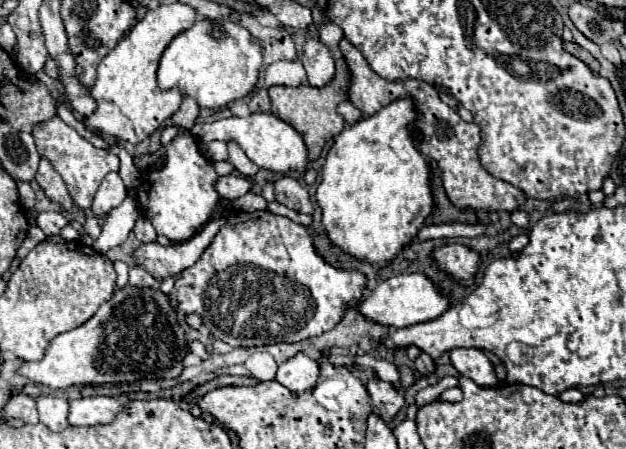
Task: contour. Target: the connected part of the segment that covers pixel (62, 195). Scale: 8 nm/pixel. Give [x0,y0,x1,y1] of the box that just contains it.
[36,157,76,213]

